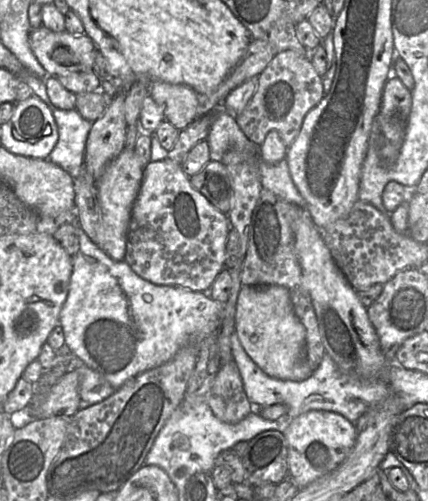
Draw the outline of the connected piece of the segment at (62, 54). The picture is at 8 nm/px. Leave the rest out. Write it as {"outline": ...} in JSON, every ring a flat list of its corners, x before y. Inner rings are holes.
{"outline":[[41,25,31,29,29,44,50,76,93,70,97,47,85,34,73,35,66,30,54,32]]}

